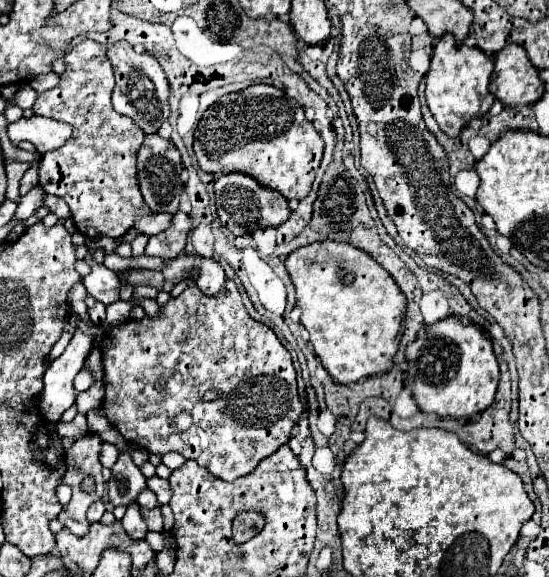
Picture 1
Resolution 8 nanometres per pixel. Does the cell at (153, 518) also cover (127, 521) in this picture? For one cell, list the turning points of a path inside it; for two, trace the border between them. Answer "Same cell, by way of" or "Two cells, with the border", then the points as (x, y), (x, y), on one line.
Two cells, with the border (141, 508), (142, 516), (146, 521), (147, 529), (149, 531)

